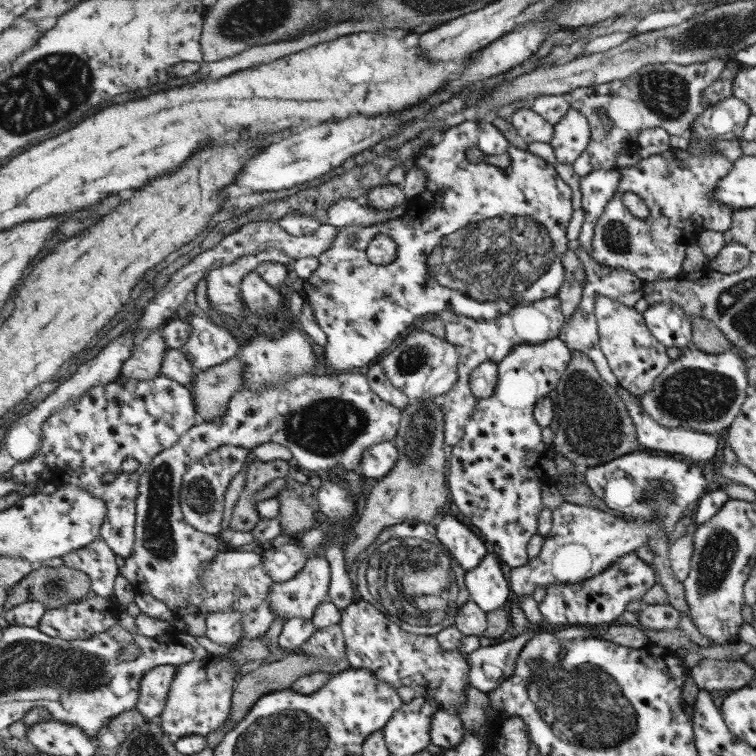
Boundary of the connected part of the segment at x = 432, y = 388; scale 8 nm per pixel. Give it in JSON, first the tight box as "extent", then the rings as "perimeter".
{"extent":[379,329,461,401],"perimeter":[[[417,329],[409,333],[379,363],[386,369],[387,377],[393,385],[401,388],[401,391],[405,392],[411,401],[435,400],[446,395],[458,383],[459,358],[461,358],[461,351],[451,341],[433,336],[431,332]]]}

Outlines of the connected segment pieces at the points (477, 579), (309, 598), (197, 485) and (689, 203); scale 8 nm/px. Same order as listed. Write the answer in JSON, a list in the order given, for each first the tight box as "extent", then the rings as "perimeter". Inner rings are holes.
[{"extent":[466,552,512,612],"perimeter":[[[490,552],[477,568],[466,572],[471,601],[476,602],[485,612],[499,610],[511,596],[512,588],[503,574],[499,559],[499,556]]]},{"extent":[267,554,332,622],"perimeter":[[[317,554],[317,556],[311,556],[307,560],[307,566],[302,568],[295,578],[291,578],[287,582],[273,582],[267,599],[269,599],[269,605],[271,605],[275,616],[281,617],[284,622],[295,617],[312,619],[315,609],[328,600],[331,582],[332,568],[330,562],[323,554]]]},{"extent":[182,446,249,534],"perimeter":[[[225,446],[211,452],[205,458],[192,463],[183,478],[182,512],[186,522],[207,534],[220,534],[226,512],[226,494],[233,479],[247,465],[249,450],[237,446]]]},{"extent":[592,143,733,282],"perimeter":[[[675,143],[663,152],[640,159],[634,167],[617,169],[621,176],[620,184],[615,188],[615,194],[608,202],[601,220],[597,222],[592,240],[593,258],[602,265],[627,269],[644,282],[668,279],[678,275],[682,271],[681,264],[689,240],[698,236],[701,231],[710,230],[721,233],[731,228],[731,211],[733,210],[715,202],[713,193],[715,193],[715,184],[726,176],[732,163],[732,160],[717,151],[693,155],[682,149],[681,144]],[[625,192],[633,192],[643,200],[649,212],[646,218],[640,220],[629,214],[629,210],[621,201],[621,196]]]}]

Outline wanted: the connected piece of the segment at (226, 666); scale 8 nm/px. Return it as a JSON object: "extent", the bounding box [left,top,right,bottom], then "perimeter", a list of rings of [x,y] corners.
{"extent":[159,654,239,743],"perimeter":[[[208,654],[206,658],[179,666],[179,672],[171,683],[166,710],[159,717],[161,727],[171,735],[170,739],[174,743],[191,734],[209,736],[229,720],[233,708],[234,688],[239,678],[237,674],[237,665],[217,654]]]}

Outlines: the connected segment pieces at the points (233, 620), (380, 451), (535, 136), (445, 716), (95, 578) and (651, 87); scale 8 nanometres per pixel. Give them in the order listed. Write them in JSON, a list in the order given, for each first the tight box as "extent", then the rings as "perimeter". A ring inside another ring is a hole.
[{"extent":[207,609,245,648],"perimeter":[[[237,609],[207,614],[207,638],[228,648],[237,645],[245,635],[243,618],[243,611]]]},{"extent":[360,441,400,478],"perimeter":[[[394,441],[383,442],[364,453],[360,471],[365,477],[385,478],[397,464],[400,454]]]},{"extent":[511,108,555,144],"perimeter":[[[532,108],[518,110],[511,122],[529,144],[549,143],[554,136],[555,127]]]},{"extent":[431,708,466,749],"perimeter":[[[439,708],[435,711],[434,726],[431,731],[431,742],[443,749],[459,747],[466,734],[465,725],[459,714]]]},{"extent":[62,536,121,596],"perimeter":[[[100,536],[86,547],[62,556],[62,564],[91,575],[91,588],[99,596],[113,596],[121,560],[103,537]]]},{"extent":[567,58,725,178],"perimeter":[[[713,58],[687,66],[647,64],[623,80],[572,90],[567,94],[570,107],[581,111],[591,123],[591,140],[585,152],[574,162],[575,172],[583,178],[601,169],[615,169],[619,151],[628,150],[628,145],[635,143],[637,135],[645,128],[661,127],[675,142],[681,141],[691,122],[705,110],[703,92],[719,78],[725,62],[725,58]],[[601,108],[613,121],[613,128],[609,130],[605,130],[599,119],[598,110]]]}]

